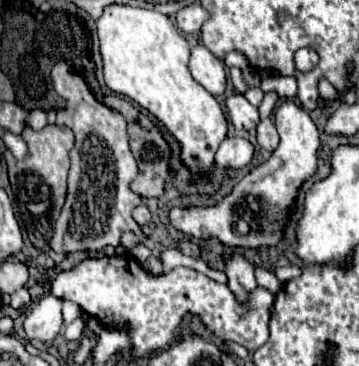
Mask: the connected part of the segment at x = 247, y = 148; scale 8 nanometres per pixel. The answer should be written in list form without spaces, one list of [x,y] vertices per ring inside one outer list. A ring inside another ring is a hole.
[[[233,136],[221,142],[215,154],[215,162],[217,166],[223,166],[223,168],[243,168],[251,162],[253,154],[255,154],[255,148],[247,138]]]

